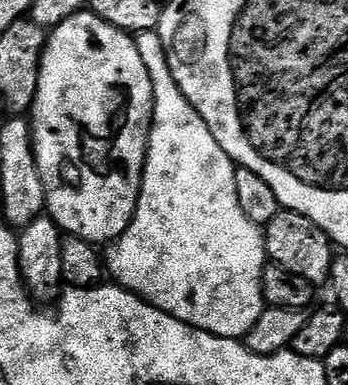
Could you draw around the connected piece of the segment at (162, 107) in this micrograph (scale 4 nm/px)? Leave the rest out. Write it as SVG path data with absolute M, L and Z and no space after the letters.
M157 31L139 32L134 36L134 41L136 42L136 50L140 50L140 58L144 58L144 66L148 66L148 74L152 78L154 123L150 126L150 148L146 151L146 169L142 175L142 189L136 206L136 214L132 218L128 230L124 230L122 237L105 249L105 271L108 273L109 279L118 287L126 289L127 292L134 292L147 304L164 310L164 314L172 314L172 318L176 318L196 330L204 330L213 336L241 341L248 334L248 330L252 330L252 326L256 326L256 318L260 318L264 307L262 269L266 267L268 257L263 229L251 222L244 215L244 210L240 210L240 198L236 198L236 178L234 177L236 165L230 159L230 155L220 146L220 142L216 142L216 138L212 138L212 130L208 130L204 118L200 118L200 114L196 114L196 110L190 105L188 98L184 98L180 86L176 86L176 78L172 78L172 70L168 66L166 51Z

